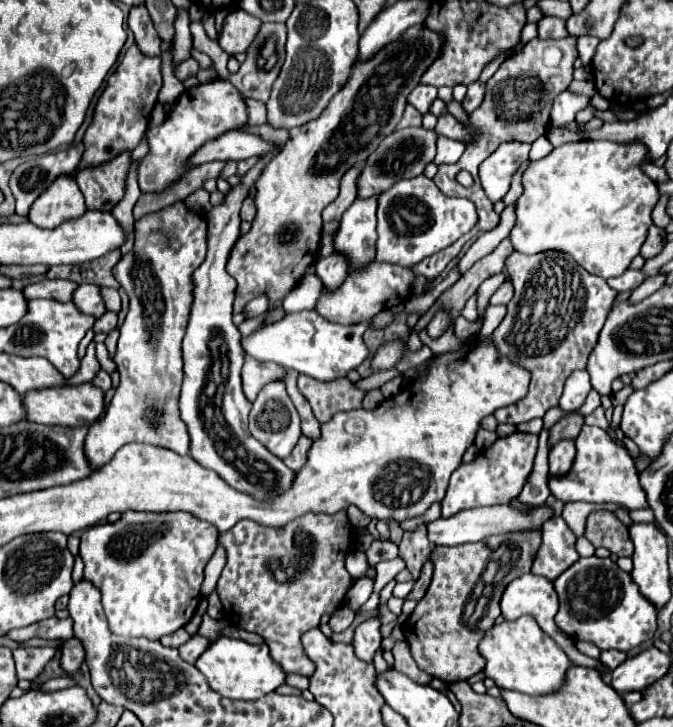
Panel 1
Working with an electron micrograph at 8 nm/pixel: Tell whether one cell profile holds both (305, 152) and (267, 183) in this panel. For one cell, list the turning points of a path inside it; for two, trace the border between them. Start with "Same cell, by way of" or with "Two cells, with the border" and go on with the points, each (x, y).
Same cell, by way of (275, 179)

